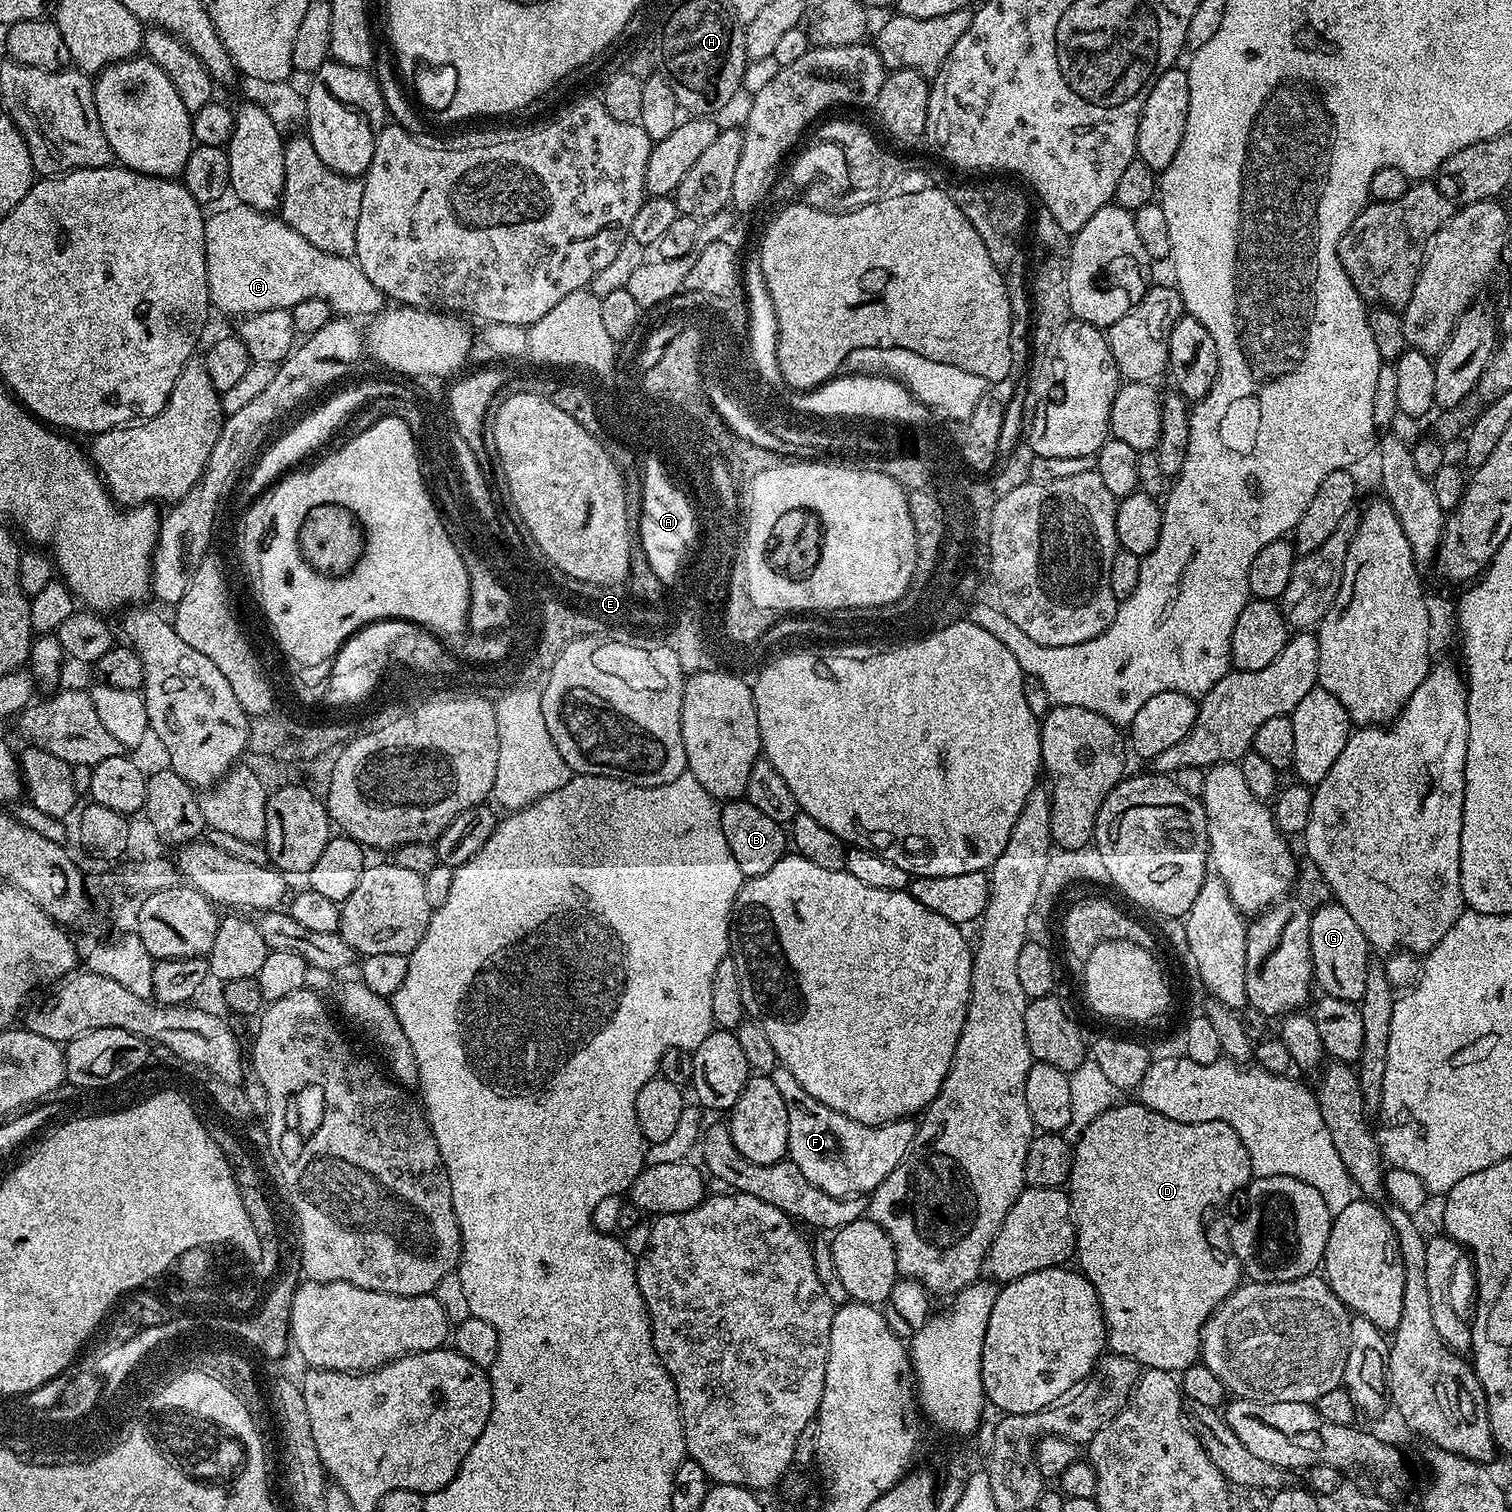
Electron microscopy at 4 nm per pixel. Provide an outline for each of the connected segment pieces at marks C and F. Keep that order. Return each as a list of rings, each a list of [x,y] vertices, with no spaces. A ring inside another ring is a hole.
[[[233,203],[233,208],[224,208],[221,212],[216,212],[207,217],[204,222],[204,245],[206,246],[206,274],[208,275],[208,298],[213,305],[216,304],[224,312],[229,312],[235,318],[243,318],[252,315],[254,312],[265,312],[266,310],[278,310],[286,308],[291,310],[294,306],[298,306],[298,302],[306,302],[312,298],[325,300],[332,308],[333,313],[339,314],[344,318],[361,318],[360,316],[375,317],[384,311],[386,307],[386,297],[383,292],[378,290],[378,286],[374,286],[374,282],[370,282],[370,278],[366,278],[366,274],[362,274],[360,265],[355,259],[347,256],[335,256],[334,254],[326,254],[326,250],[318,250],[318,246],[310,246],[310,242],[306,242],[306,238],[302,238],[302,234],[298,234],[298,230],[294,230],[283,220],[275,215],[267,212],[259,212],[249,206],[249,204]]]
[[[777,1066],[770,1075],[774,1086],[778,1086],[778,1094],[782,1094],[782,1102],[786,1102],[790,1122],[787,1159],[792,1160],[818,1190],[842,1197],[871,1194],[910,1150],[917,1130],[911,1119],[875,1126],[854,1122],[846,1118],[846,1114],[838,1114],[838,1110],[830,1110],[830,1106],[822,1106],[822,1102],[810,1098],[810,1094],[798,1086],[798,1078],[783,1066]]]

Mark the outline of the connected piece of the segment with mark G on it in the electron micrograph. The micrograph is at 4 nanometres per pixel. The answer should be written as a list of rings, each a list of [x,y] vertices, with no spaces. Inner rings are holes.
[[[1329,902],[1312,912],[1312,921],[1310,922],[1312,975],[1315,983],[1318,985],[1319,991],[1323,995],[1351,1000],[1353,1002],[1360,1001],[1362,990],[1364,989],[1362,983],[1362,960],[1360,964],[1360,956],[1365,955],[1364,957],[1367,957],[1369,955],[1367,952],[1370,952],[1368,940],[1362,934],[1362,930],[1358,930],[1358,922],[1354,922],[1354,918],[1350,918],[1350,914],[1346,914],[1346,910],[1342,905]]]

